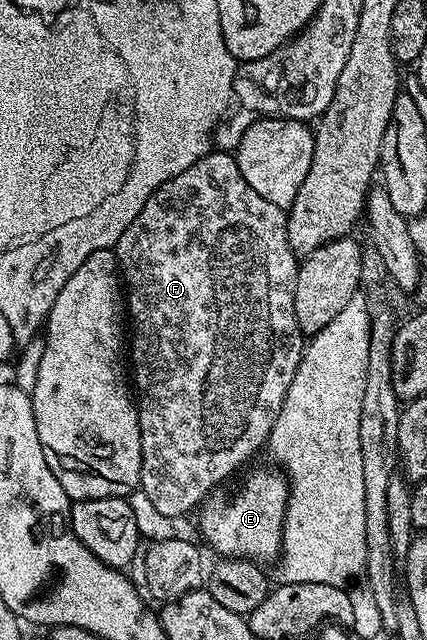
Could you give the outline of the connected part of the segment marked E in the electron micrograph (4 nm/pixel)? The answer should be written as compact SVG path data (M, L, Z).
M271 469L253 470L228 501L211 499L202 506L199 519L197 517L198 536L204 537L208 547L219 553L215 555L246 557L259 563L262 557L271 557L274 553L276 556L280 552L289 486L282 472Z

